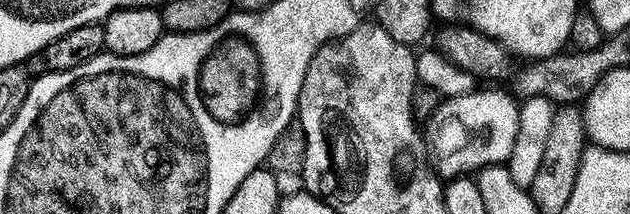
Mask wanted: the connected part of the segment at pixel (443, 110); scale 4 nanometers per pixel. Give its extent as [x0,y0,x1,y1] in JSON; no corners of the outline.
[424,86,520,178]

